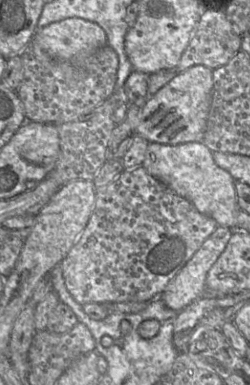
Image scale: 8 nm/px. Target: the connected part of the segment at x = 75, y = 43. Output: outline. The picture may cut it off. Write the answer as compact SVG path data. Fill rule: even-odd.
M70 17L37 29L33 40L56 59L80 64L107 45L107 35L97 23Z

